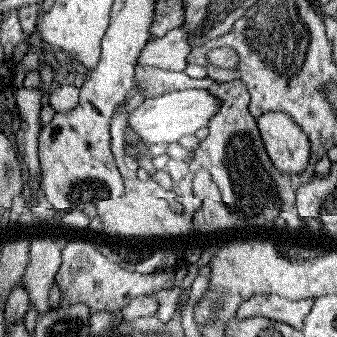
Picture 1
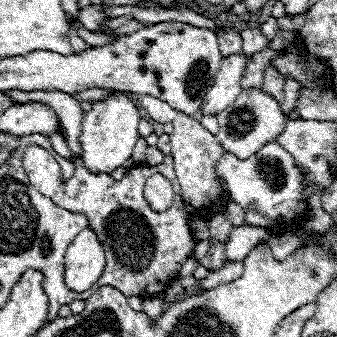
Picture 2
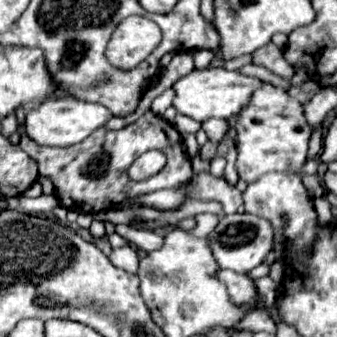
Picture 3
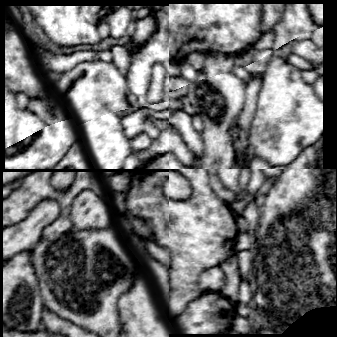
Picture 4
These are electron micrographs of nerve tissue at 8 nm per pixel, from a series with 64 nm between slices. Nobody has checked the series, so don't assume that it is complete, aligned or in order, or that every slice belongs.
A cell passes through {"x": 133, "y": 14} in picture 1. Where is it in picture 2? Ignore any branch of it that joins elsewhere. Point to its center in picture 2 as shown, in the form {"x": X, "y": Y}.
{"x": 162, "y": 60}

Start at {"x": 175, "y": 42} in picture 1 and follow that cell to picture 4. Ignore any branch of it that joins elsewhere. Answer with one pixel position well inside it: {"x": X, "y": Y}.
{"x": 21, "y": 237}

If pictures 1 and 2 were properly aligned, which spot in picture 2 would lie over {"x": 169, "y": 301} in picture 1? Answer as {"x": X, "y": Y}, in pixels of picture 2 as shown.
{"x": 316, "y": 228}

